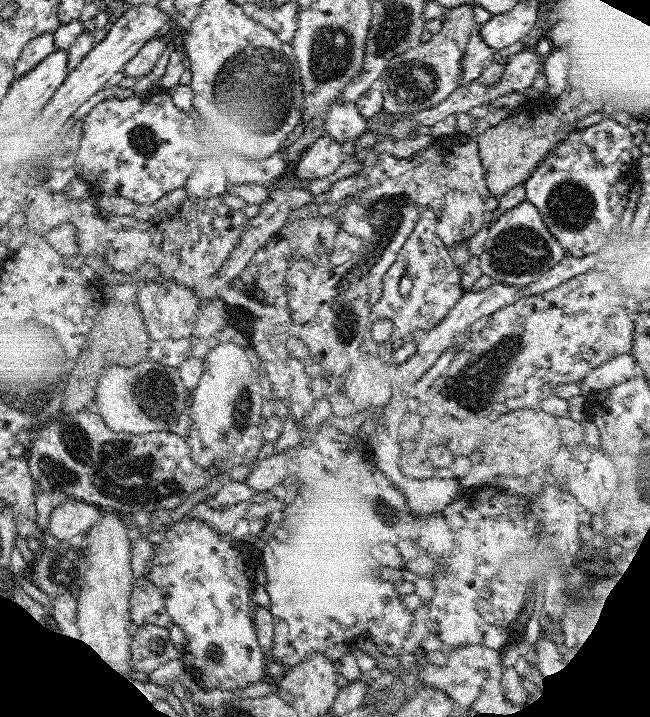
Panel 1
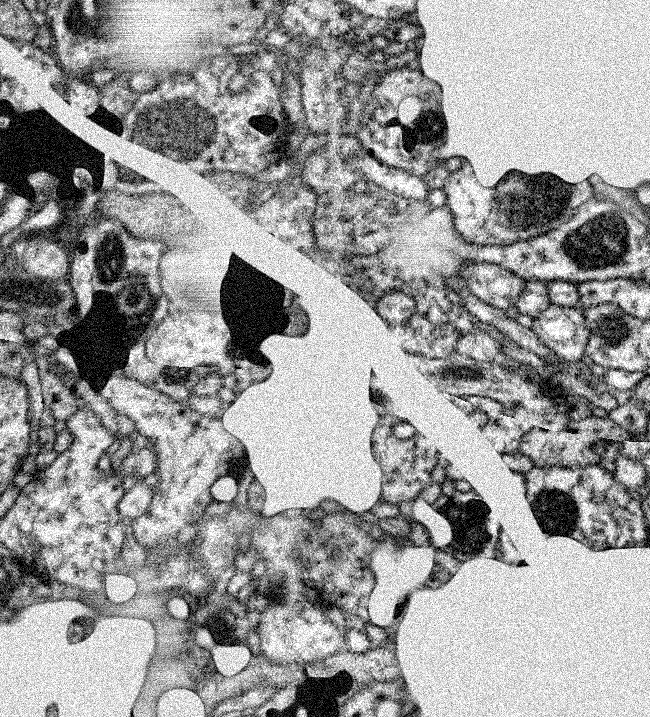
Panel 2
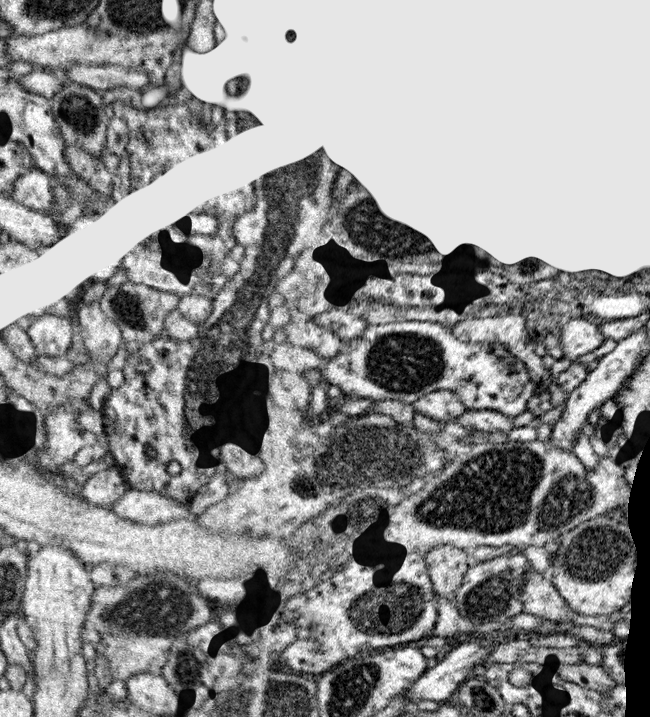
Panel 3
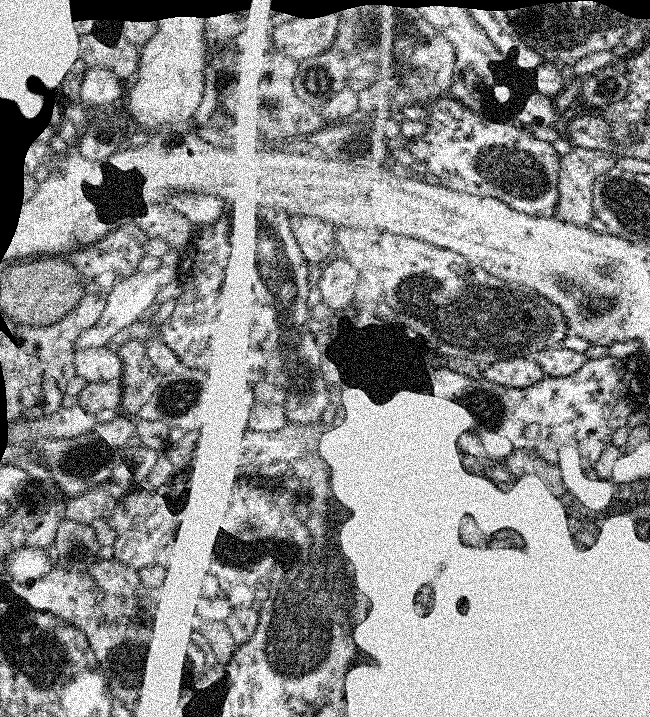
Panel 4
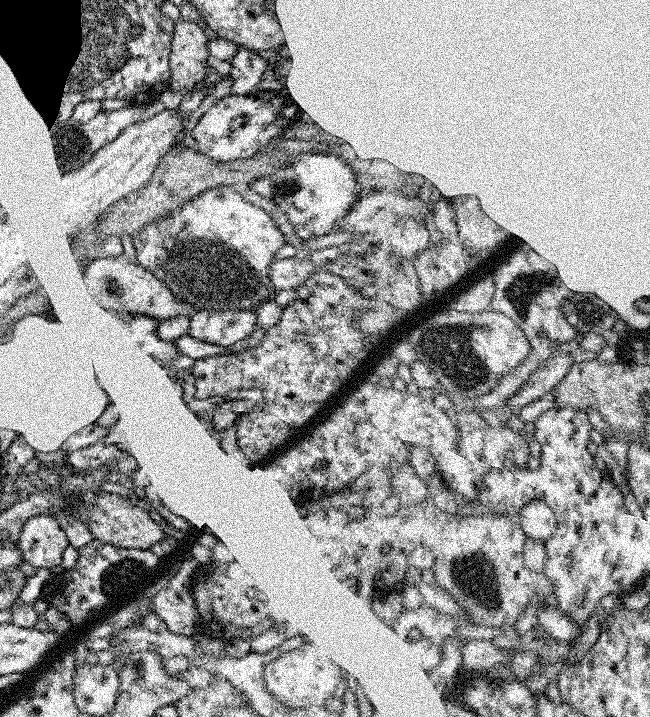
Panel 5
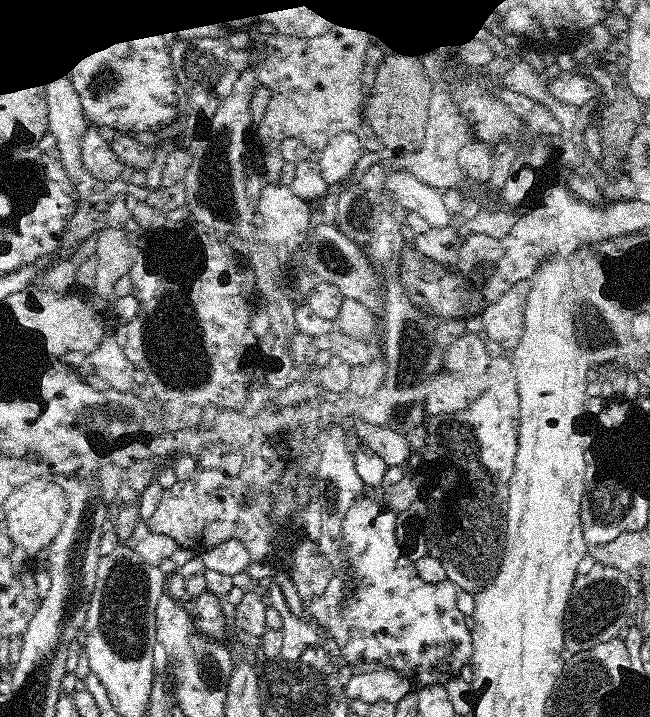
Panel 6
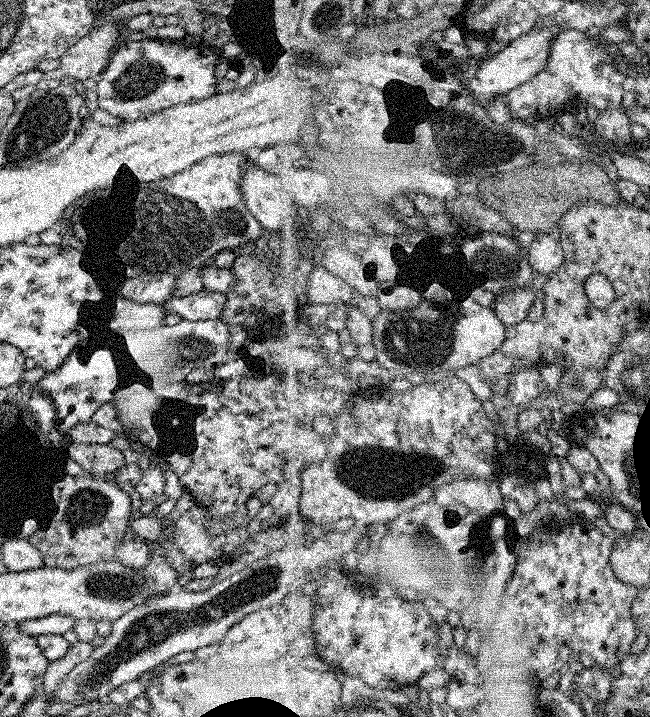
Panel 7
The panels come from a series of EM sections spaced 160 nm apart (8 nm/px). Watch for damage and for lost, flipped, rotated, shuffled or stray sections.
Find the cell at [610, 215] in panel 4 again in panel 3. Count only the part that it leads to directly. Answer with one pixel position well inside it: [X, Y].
[491, 591]

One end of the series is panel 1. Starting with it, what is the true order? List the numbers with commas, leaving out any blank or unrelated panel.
1, 2, 5, 7, 6, 4, 3

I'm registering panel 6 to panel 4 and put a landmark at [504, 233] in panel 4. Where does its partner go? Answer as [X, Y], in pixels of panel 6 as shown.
[549, 491]

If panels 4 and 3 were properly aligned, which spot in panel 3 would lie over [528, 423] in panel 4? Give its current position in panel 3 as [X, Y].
[460, 358]

